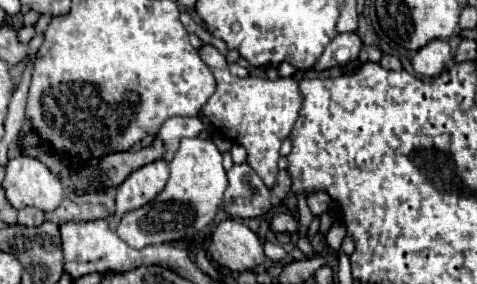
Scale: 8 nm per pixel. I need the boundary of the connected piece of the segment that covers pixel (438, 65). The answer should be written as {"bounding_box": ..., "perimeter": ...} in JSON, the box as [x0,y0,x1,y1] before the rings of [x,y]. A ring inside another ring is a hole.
{"bounding_box":[411,38,451,78],"perimeter":[[[441,38],[425,44],[421,50],[415,52],[415,56],[411,60],[415,72],[419,76],[427,76],[427,78],[439,76],[449,62],[451,62],[449,40],[441,40]]]}

